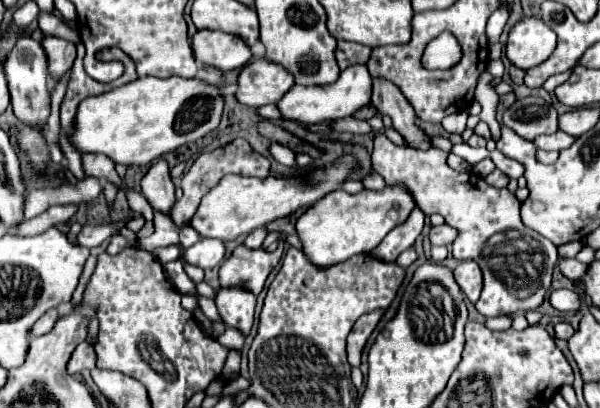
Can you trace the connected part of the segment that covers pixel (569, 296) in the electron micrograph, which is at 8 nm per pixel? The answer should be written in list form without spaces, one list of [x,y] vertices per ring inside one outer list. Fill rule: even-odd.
[[[558,289],[550,293],[550,303],[552,307],[560,309],[560,311],[580,311],[580,299],[574,291],[566,291],[566,289]]]

